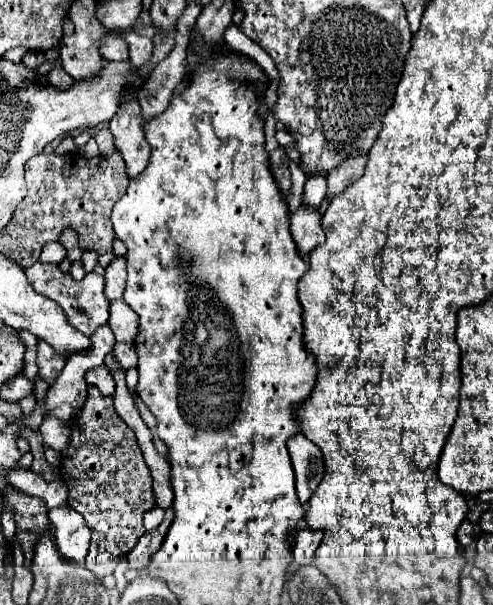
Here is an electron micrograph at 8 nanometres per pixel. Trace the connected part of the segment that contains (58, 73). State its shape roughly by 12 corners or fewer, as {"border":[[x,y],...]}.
{"border":[[53,70],[49,80],[57,90],[75,82],[65,70]]}

